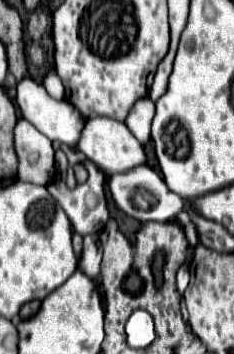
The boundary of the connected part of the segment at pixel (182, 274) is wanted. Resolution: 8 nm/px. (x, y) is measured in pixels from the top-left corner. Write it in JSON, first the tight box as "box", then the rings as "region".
{"box":[176,263,190,296],"region":[[[185,263],[177,271],[176,285],[178,292],[182,296],[190,281],[189,266]]]}

